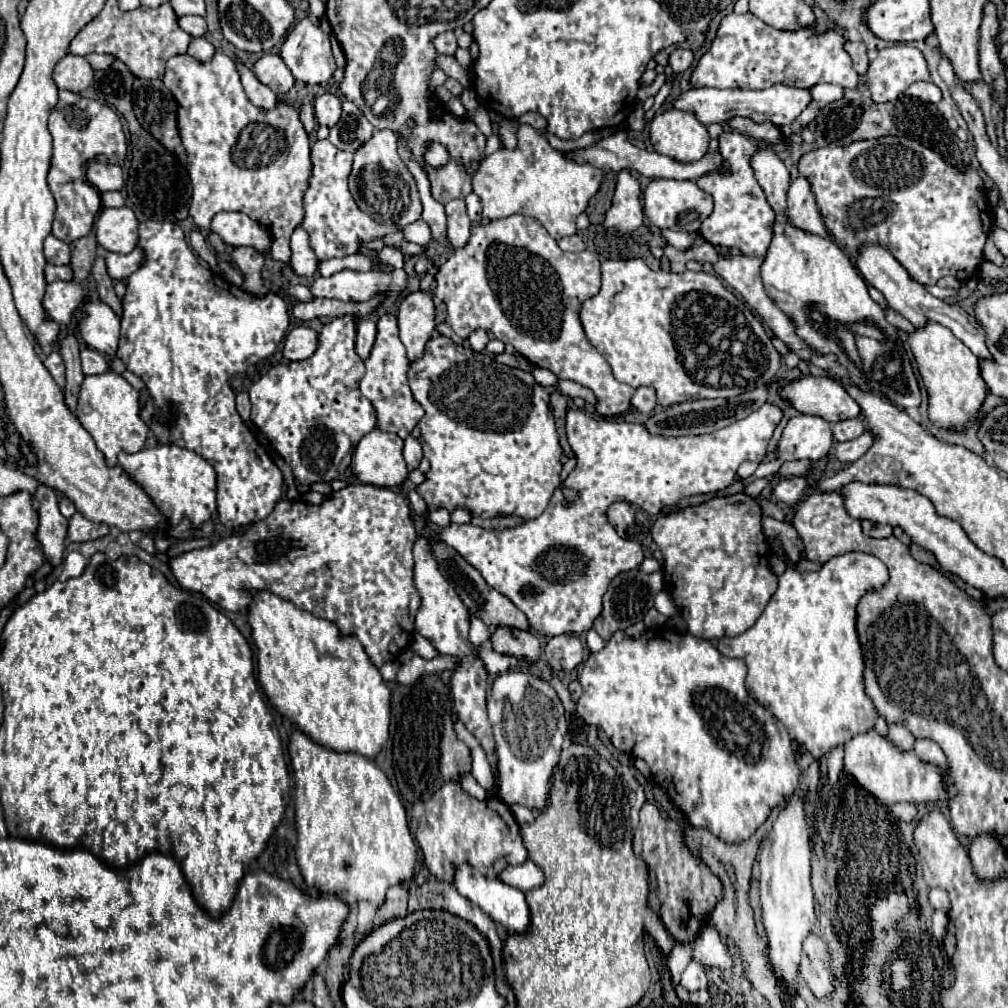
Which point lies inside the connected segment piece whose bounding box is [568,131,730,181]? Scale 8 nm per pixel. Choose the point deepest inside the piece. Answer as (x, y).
(614, 152)

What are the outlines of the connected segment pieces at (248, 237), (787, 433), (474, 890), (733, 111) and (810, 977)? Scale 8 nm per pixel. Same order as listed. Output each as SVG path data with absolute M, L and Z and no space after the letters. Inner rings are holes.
M222 211L222 213L214 215L210 229L214 233L218 233L226 245L254 247L262 255L266 255L272 245L270 233L266 229L262 229L262 225L258 225L256 221L246 217L246 213Z
M796 415L786 423L782 431L782 439L778 443L778 457L760 463L756 473L746 481L754 481L758 477L778 471L784 461L794 459L820 461L828 455L832 443L834 443L832 427L826 419L816 415Z
M458 865L454 873L454 887L460 895L470 899L474 905L478 905L486 915L490 915L498 925L502 925L508 931L514 933L524 933L530 923L530 911L524 899L524 893L516 887L510 887L502 883L500 879L488 879L482 873L478 873L472 865Z
M772 85L770 89L762 89L762 91L702 87L702 89L686 91L678 101L674 101L674 107L684 109L684 111L692 111L696 115L696 119L704 125L726 123L734 117L746 117L746 119L752 119L754 123L770 121L770 123L782 127L782 125L790 125L806 109L808 101L810 101L810 95L806 89L788 87L788 85Z
M814 933L808 935L804 941L804 947L802 947L802 961L800 961L798 971L800 971L806 987L810 989L810 993L816 999L830 997L836 991L828 961L830 961L830 955L828 955L826 941Z

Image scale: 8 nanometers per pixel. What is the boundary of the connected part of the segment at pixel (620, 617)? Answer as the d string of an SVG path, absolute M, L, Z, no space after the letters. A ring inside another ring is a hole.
M632 569L632 571L616 575L612 579L606 595L604 595L604 609L602 609L600 617L594 621L596 633L604 641L608 641L616 631L624 631L626 627L642 621L646 617L648 609L652 609L654 597L662 591L662 587L664 587L664 583L662 583L662 571L646 575L642 569Z

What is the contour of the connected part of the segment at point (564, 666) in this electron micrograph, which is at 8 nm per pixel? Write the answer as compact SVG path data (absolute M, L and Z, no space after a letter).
M558 635L548 641L544 653L554 671L572 671L584 659L584 643L576 635Z

